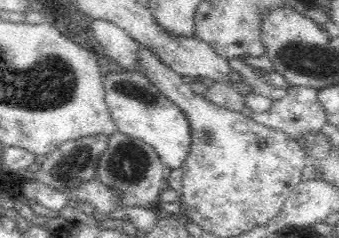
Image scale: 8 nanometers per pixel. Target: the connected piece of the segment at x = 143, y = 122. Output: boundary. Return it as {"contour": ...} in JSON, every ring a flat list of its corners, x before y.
{"contour":[[109,73,103,76,103,83,106,106,116,131,150,145,163,165,171,169,181,167,189,155,192,142,190,125,182,109,167,99,143,74]]}

